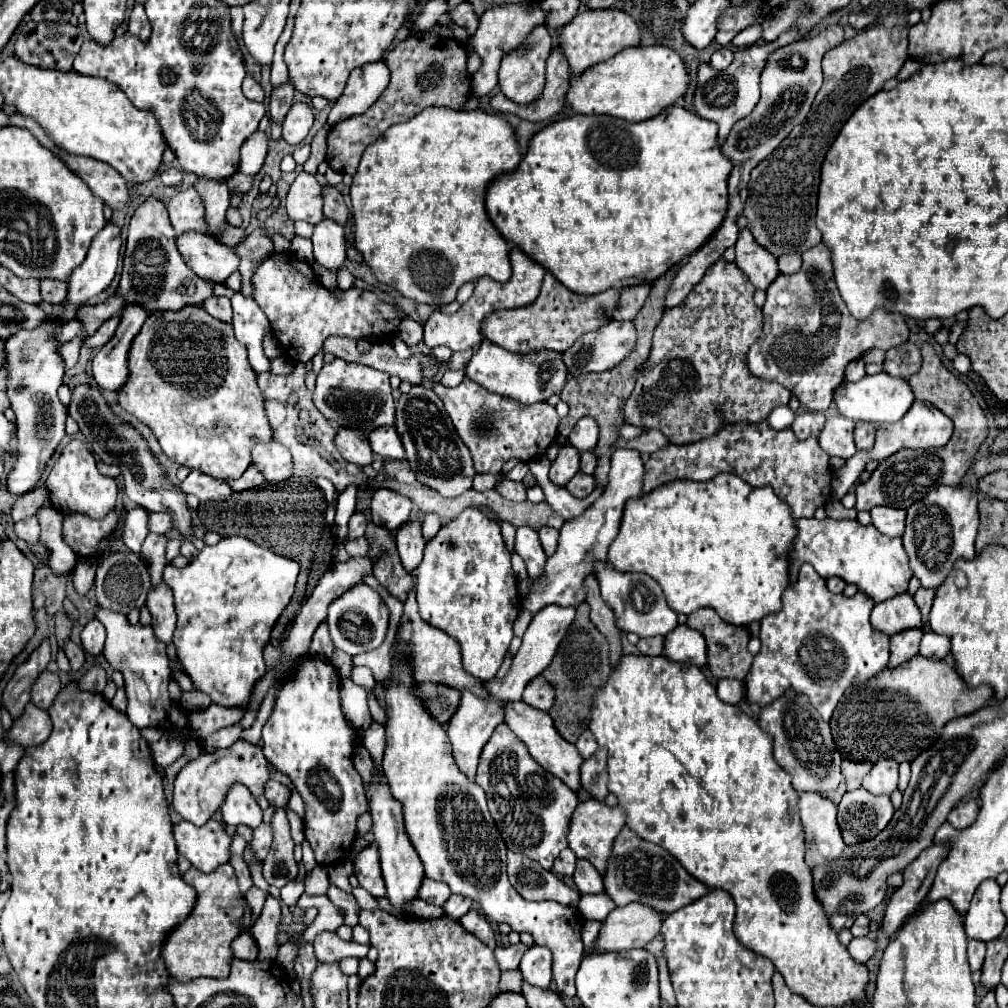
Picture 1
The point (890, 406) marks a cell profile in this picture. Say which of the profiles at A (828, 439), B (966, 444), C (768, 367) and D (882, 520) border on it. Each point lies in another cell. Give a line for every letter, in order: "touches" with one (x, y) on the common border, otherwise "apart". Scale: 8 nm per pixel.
A: touches (847, 417)
B: touches (911, 389)
C: touches (836, 389)
D: apart

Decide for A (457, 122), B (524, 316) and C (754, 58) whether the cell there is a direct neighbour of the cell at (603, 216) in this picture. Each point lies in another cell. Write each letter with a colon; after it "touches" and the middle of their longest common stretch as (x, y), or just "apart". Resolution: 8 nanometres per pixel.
A: touches (486, 208)
B: touches (575, 291)
C: touches (713, 122)

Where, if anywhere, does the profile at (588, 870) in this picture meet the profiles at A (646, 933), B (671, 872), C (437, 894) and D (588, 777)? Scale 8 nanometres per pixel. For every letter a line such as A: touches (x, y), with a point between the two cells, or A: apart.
A: apart
B: touches (603, 883)
C: apart
D: apart

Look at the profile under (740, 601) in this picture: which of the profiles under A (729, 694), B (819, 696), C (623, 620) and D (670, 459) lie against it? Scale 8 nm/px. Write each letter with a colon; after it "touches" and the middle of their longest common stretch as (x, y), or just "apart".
A: apart
B: touches (781, 602)
C: touches (651, 578)
D: touches (734, 475)

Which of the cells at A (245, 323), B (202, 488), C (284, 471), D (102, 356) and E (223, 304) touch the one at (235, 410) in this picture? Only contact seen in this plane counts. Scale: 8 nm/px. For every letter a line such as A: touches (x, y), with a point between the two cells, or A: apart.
A: touches (245, 346)
B: touches (209, 474)
C: touches (257, 443)
D: touches (129, 351)
E: touches (214, 316)

